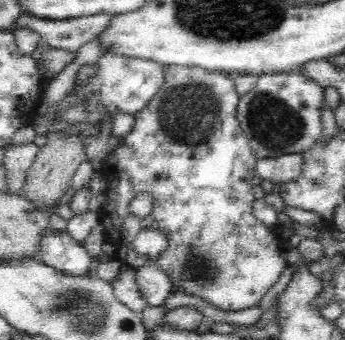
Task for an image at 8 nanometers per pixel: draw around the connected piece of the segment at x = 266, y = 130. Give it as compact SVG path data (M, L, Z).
M299 72L264 74L256 86L239 97L237 119L258 159L278 158L290 153L305 153L322 138L324 89Z

